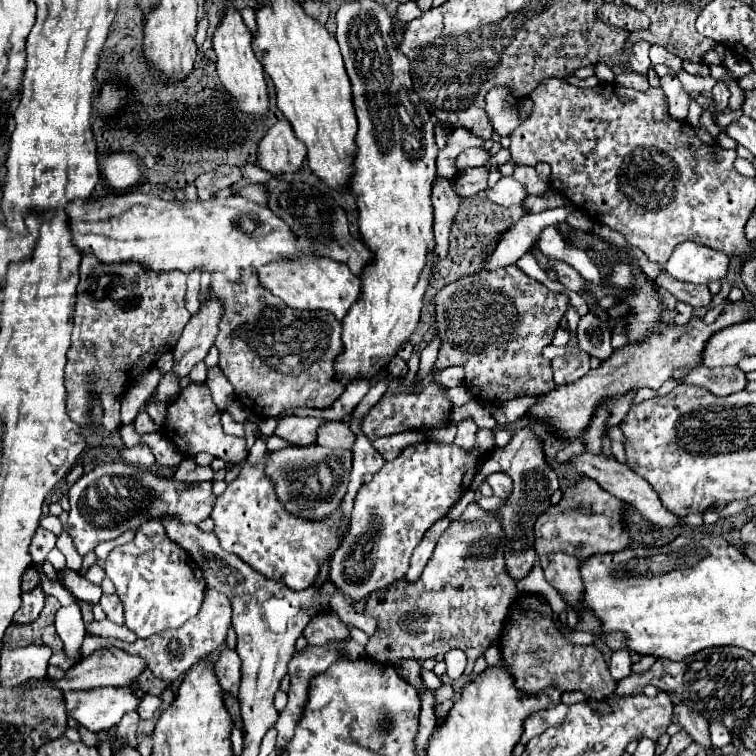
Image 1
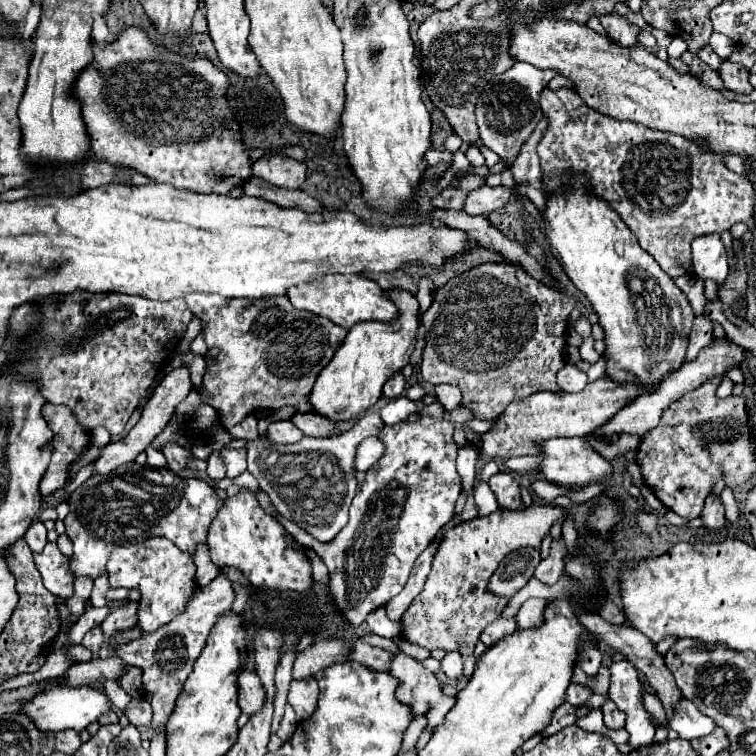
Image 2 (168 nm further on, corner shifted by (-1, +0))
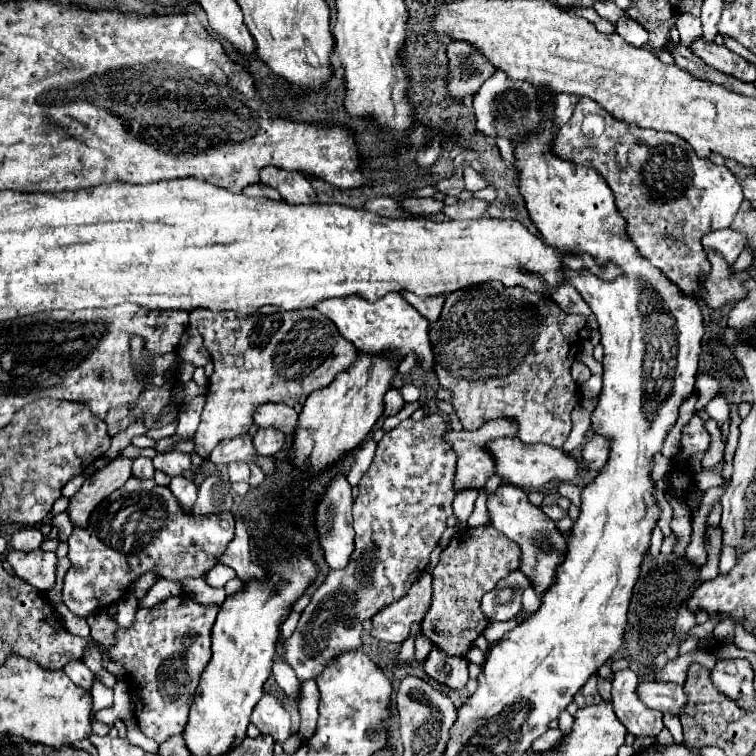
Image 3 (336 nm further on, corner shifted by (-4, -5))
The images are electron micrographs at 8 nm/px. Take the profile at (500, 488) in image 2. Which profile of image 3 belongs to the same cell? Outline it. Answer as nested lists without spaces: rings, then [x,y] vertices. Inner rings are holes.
[[[502,484],[498,490],[488,496],[488,512],[490,512],[490,524],[510,540],[514,540],[520,546],[520,572],[532,582],[536,594],[542,598],[542,594],[550,588],[554,582],[558,566],[564,562],[566,556],[566,538],[558,530],[556,522],[548,518],[538,506],[530,504],[524,490]]]

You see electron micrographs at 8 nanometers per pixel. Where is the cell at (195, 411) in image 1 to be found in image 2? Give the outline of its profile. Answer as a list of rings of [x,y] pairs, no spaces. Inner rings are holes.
[[[221,449],[221,459],[227,467],[227,477],[237,477],[247,469],[247,461],[245,461],[245,449]]]

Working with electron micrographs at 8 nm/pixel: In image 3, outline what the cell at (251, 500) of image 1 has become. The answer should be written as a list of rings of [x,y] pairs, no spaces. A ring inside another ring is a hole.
[[[216,564],[216,566],[208,572],[208,576],[206,576],[206,584],[214,586],[214,588],[222,588],[222,586],[224,586],[228,580],[232,580],[232,578],[236,578],[236,572],[234,572],[232,568],[222,566],[222,564]]]

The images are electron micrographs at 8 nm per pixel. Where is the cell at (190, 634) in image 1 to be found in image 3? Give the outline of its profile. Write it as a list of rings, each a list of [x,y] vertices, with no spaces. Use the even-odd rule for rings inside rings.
[[[172,596],[164,602],[158,602],[152,608],[140,608],[136,614],[136,622],[132,628],[118,628],[116,644],[110,648],[110,656],[124,666],[130,676],[130,698],[134,704],[134,718],[144,736],[162,744],[174,734],[182,734],[188,722],[188,712],[192,706],[192,698],[198,688],[200,674],[204,672],[212,652],[210,652],[210,630],[214,626],[218,608],[204,608],[192,602],[186,596]]]

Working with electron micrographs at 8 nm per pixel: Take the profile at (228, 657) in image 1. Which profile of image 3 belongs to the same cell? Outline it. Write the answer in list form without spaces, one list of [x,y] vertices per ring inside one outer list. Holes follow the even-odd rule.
[[[264,694],[260,698],[260,702],[256,704],[256,708],[252,712],[250,722],[260,730],[260,734],[272,736],[274,742],[278,742],[278,744],[284,744],[284,740],[292,734],[290,714],[272,694]]]

